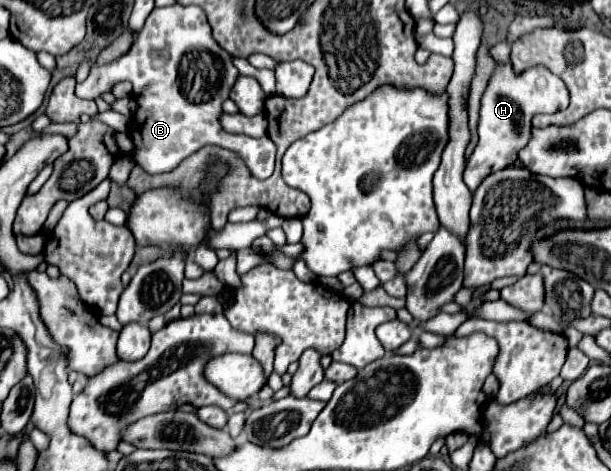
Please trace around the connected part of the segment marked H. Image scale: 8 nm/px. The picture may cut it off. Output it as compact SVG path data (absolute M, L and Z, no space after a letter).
M511 64L499 66L483 92L479 112L481 116L477 126L479 142L463 172L463 180L469 186L469 190L473 192L475 186L479 186L479 180L483 180L487 174L501 170L517 160L519 150L527 144L527 138L531 136L533 114L565 110L567 102L569 102L567 86L563 86L561 78L555 78L555 74L543 70L543 66L525 70L523 74L515 74Z

